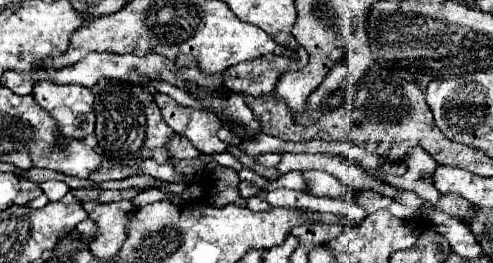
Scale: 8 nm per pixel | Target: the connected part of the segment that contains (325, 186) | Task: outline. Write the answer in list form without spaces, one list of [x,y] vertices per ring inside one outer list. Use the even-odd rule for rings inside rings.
[[[304,172],[302,174],[304,180],[308,182],[308,192],[316,194],[316,196],[330,196],[330,198],[338,198],[342,194],[354,194],[350,190],[346,190],[346,186],[342,186],[334,176],[326,174],[326,172]]]

